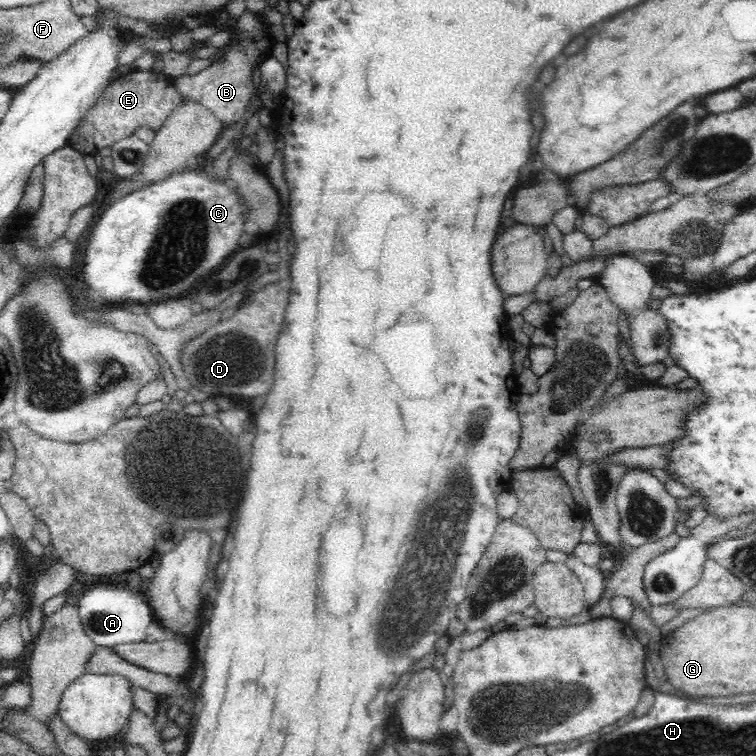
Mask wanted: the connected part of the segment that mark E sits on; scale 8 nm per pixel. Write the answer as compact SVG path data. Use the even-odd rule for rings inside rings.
M130 70L107 86L96 104L87 110L66 145L78 149L83 156L90 156L96 155L106 146L120 142L124 136L136 134L136 128L149 126L158 133L169 112L179 103L180 96L167 72Z

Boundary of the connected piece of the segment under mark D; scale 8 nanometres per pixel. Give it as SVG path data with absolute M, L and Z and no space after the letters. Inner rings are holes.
M278 283L268 284L244 299L232 318L186 339L179 346L179 362L191 387L200 389L208 398L254 398L272 389L275 348L288 307L288 292Z

